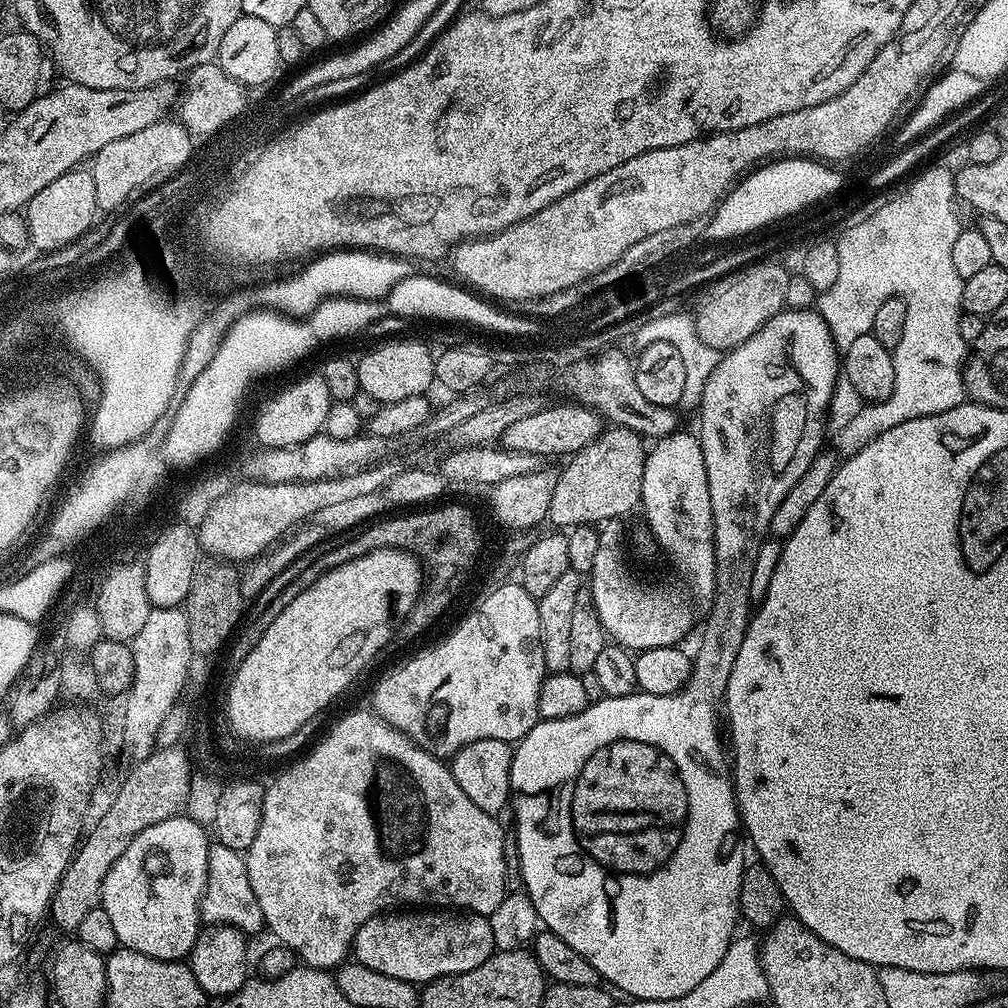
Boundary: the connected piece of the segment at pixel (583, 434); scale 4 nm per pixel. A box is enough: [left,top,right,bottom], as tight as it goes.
[502,402,605,458]

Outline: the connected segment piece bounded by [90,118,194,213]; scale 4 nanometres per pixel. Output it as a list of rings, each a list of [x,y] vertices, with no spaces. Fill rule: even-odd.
[[[165,118],[154,126],[146,126],[146,130],[138,130],[138,134],[130,134],[130,138],[118,138],[118,142],[110,142],[110,146],[92,157],[90,171],[94,178],[96,206],[101,213],[112,212],[119,204],[126,203],[136,187],[139,189],[159,171],[172,174],[189,163],[194,137],[183,124],[172,120]]]

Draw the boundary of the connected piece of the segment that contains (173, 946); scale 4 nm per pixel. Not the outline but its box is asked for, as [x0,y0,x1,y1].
[100,814,208,960]

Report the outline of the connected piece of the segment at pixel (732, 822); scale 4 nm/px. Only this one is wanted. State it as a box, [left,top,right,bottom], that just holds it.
[510,308,842,1000]

